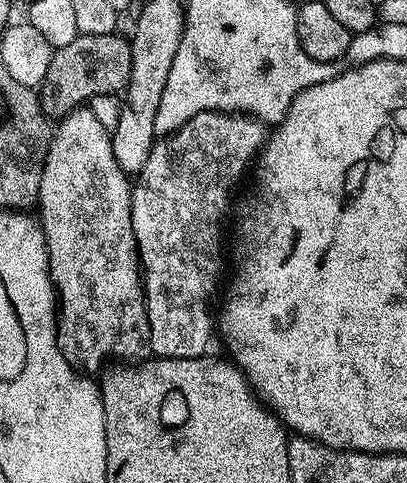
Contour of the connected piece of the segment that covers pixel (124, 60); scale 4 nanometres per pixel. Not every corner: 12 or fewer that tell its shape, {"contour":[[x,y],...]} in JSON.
{"contour":[[80,34],[55,47],[38,87],[59,120],[91,98],[119,95],[132,43]]}

